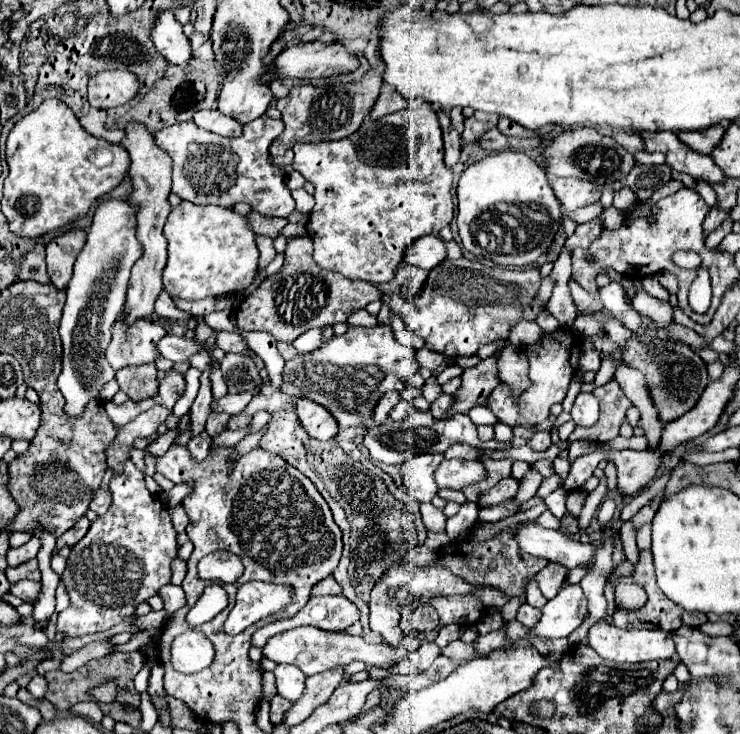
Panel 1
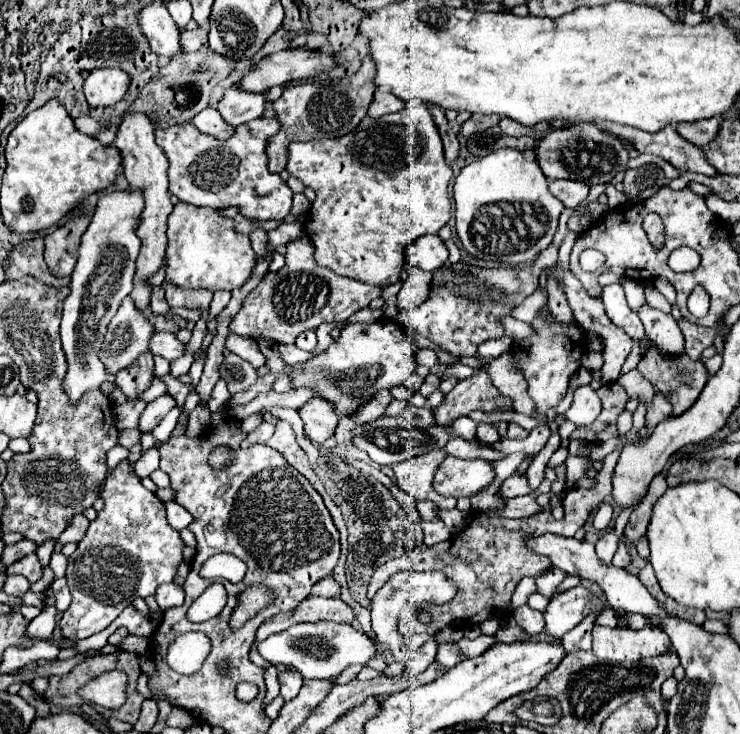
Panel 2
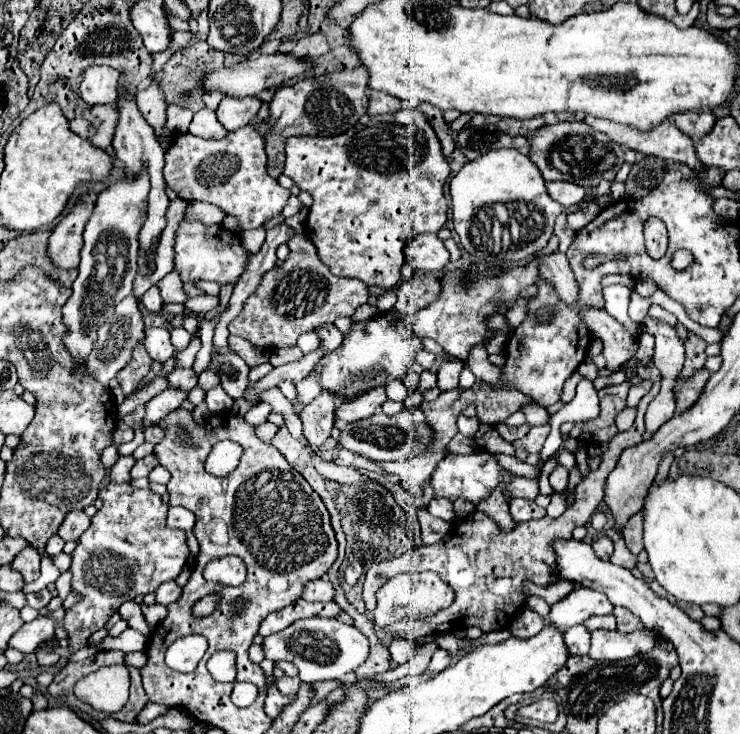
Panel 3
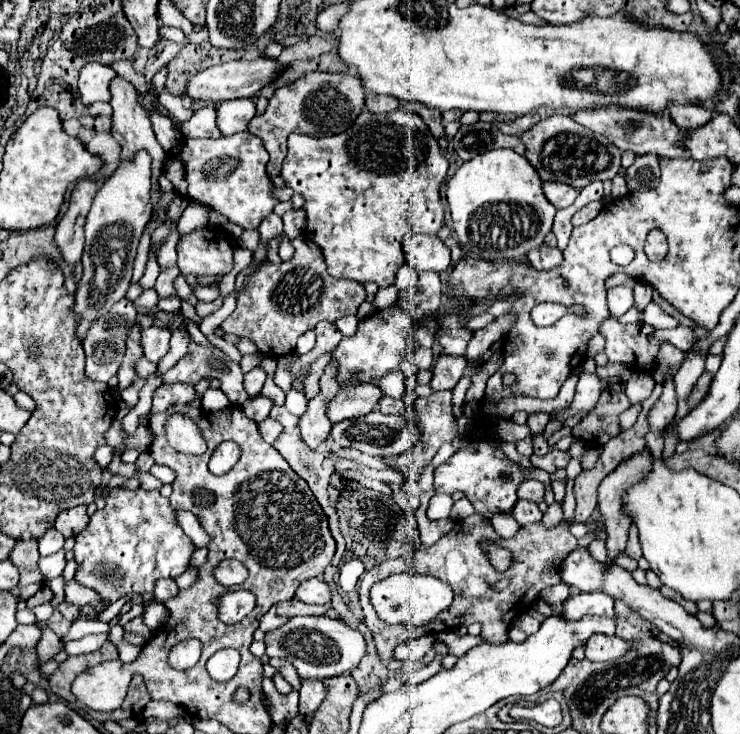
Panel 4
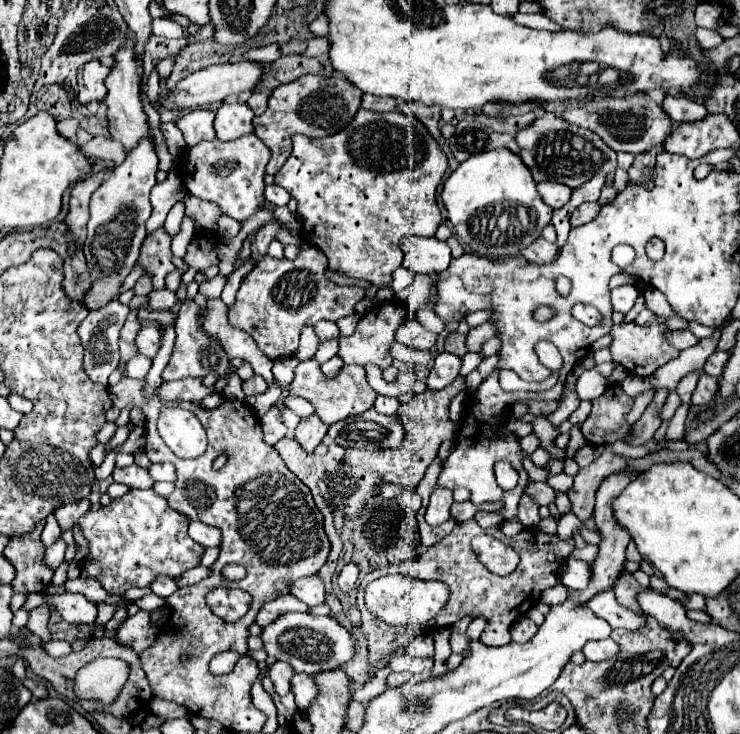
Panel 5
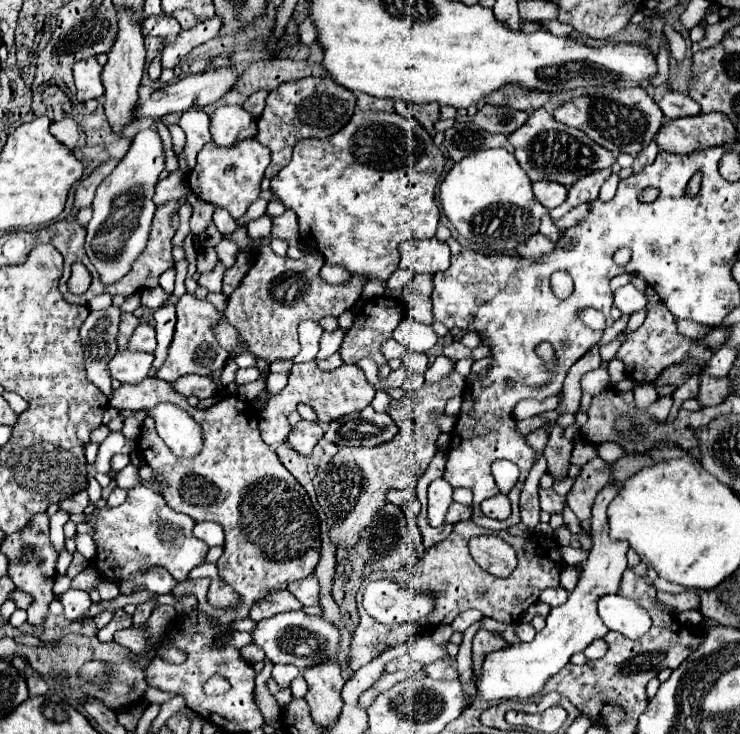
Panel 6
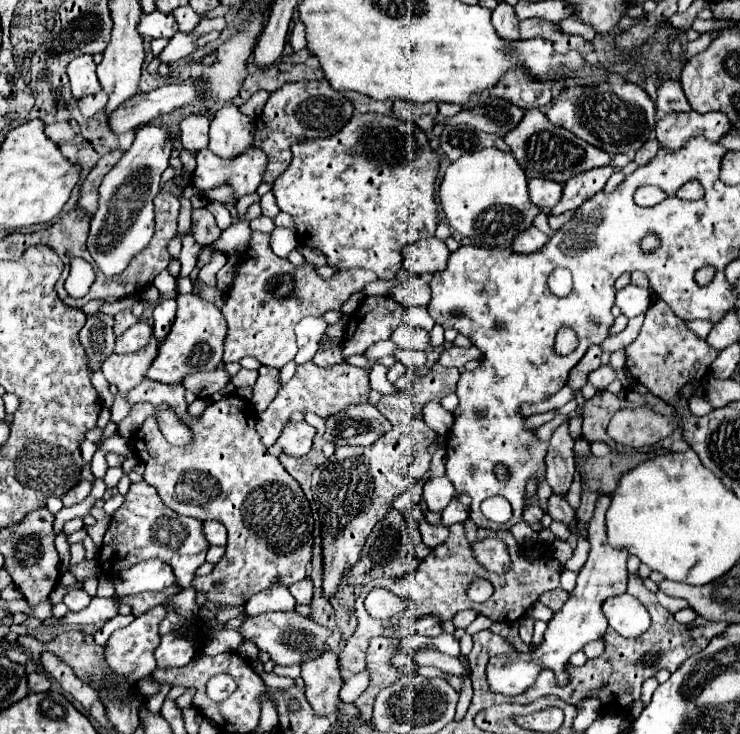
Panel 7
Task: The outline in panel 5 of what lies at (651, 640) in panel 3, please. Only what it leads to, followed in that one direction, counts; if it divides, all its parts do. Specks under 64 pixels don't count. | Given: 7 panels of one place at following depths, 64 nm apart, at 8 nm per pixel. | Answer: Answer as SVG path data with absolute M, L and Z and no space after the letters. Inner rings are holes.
M612 638L594 640L594 642L588 642L582 652L584 652L586 660L606 660L606 658L612 658L618 652L616 646L618 644Z

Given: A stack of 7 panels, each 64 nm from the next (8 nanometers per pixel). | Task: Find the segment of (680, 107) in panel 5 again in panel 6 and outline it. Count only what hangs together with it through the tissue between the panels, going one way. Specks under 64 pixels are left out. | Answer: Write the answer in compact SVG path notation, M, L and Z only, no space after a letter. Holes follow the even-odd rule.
M666 92L666 94L660 98L658 106L660 106L660 110L664 112L664 116L666 116L668 120L700 114L700 106L698 106L690 96L684 96L682 92Z

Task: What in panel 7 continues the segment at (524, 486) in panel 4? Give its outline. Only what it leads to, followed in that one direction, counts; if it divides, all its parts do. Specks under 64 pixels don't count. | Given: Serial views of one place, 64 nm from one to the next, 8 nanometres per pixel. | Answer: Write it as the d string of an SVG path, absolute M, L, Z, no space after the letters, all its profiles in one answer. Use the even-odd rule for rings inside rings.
M552 494L552 496L550 496L548 512L550 512L550 516L552 516L554 520L564 522L566 526L572 526L572 524L576 524L576 522L578 522L578 518L576 518L574 510L570 508L570 504L568 504L562 496L556 496L556 494Z

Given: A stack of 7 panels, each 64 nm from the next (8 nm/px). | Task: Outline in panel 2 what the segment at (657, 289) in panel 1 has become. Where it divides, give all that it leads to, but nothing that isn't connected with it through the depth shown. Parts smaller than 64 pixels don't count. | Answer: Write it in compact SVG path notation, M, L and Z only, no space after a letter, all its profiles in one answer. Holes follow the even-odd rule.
M652 284L650 287L645 288L644 294L647 303L655 309L658 309L666 314L672 314L670 302L658 292Z

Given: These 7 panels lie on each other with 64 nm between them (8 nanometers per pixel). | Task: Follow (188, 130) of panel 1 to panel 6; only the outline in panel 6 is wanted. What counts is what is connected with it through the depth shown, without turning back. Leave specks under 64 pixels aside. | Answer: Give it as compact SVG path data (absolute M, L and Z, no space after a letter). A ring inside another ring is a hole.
M244 140L230 148L218 148L208 142L198 152L198 164L192 172L188 172L188 184L192 192L206 202L214 202L230 212L232 218L240 218L246 208L260 196L260 182L264 178L264 170L270 164L270 150L260 142Z

